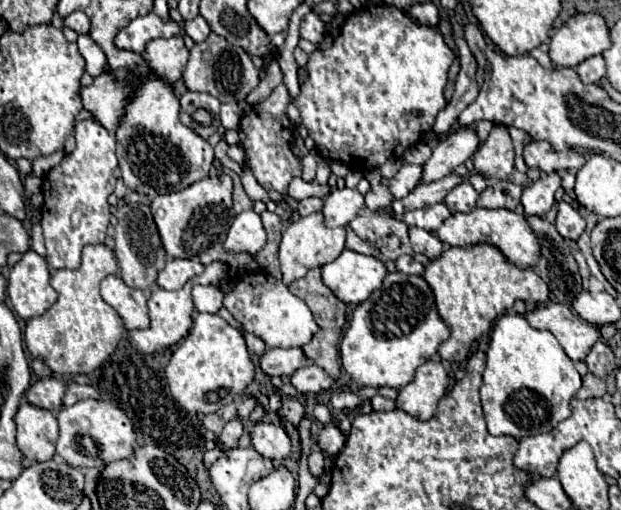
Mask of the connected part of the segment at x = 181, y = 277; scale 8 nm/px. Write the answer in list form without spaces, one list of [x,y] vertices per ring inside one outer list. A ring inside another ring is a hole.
[[[168,259],[166,267],[158,273],[158,285],[162,289],[180,289],[188,279],[202,275],[204,265],[194,259]]]

